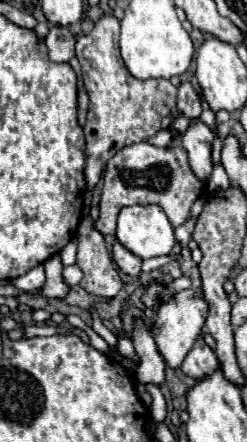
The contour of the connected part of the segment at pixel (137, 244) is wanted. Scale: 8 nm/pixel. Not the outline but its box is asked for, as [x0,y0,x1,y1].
[118,204,176,258]

